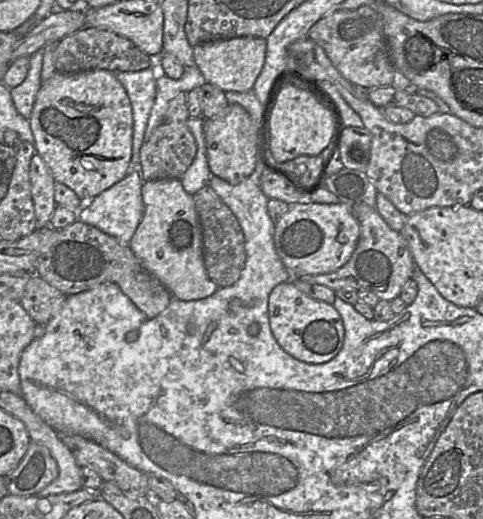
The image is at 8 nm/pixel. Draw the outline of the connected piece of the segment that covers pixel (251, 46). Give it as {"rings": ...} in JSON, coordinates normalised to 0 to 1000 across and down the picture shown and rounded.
{"rings":[[[487,71],[439,77],[400,91],[404,125],[429,160],[464,177],[511,177],[524,173],[551,110],[551,75],[534,71]]]}

